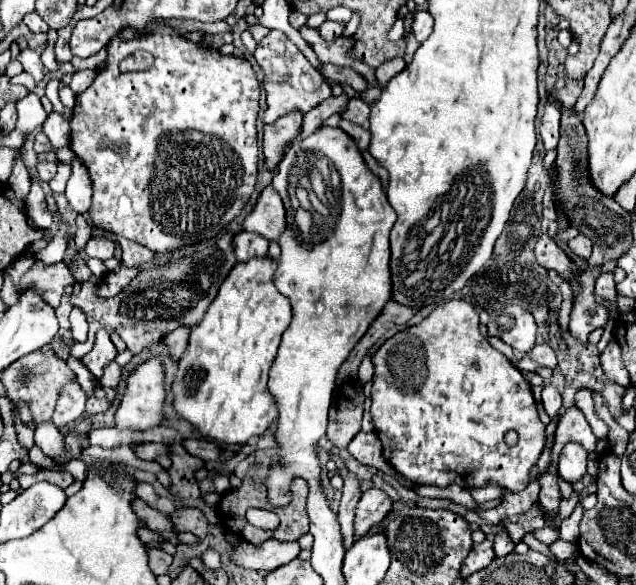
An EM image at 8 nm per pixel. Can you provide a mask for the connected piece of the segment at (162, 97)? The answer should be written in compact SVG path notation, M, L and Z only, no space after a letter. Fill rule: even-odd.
M151 20L145 30L137 32L135 38L125 40L121 36L111 38L107 44L107 60L105 68L97 70L97 76L93 84L77 94L77 102L73 108L73 120L71 120L71 136L69 136L69 148L73 154L83 162L83 166L89 172L91 186L93 186L93 204L89 208L89 216L95 226L103 230L111 230L117 236L123 236L127 240L133 240L141 246L147 246L153 252L175 252L185 246L197 244L201 240L211 240L215 238L229 222L233 222L245 204L249 202L255 184L257 184L257 130L255 130L255 120L259 112L259 96L261 96L261 84L259 78L251 66L249 60L237 58L237 56L225 56L215 48L209 48L201 42L193 42L185 38L185 32L169 26L165 20ZM135 50L147 50L153 54L155 64L147 72L119 72L119 62L133 54Z

